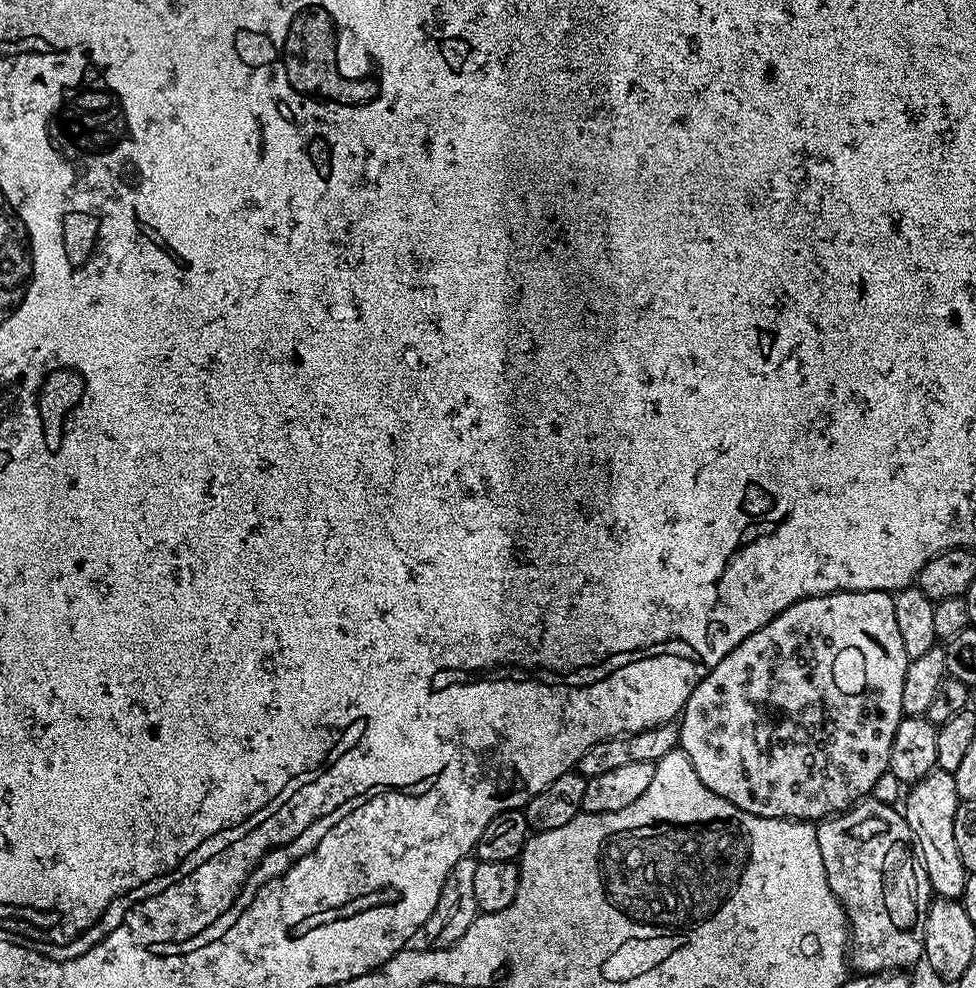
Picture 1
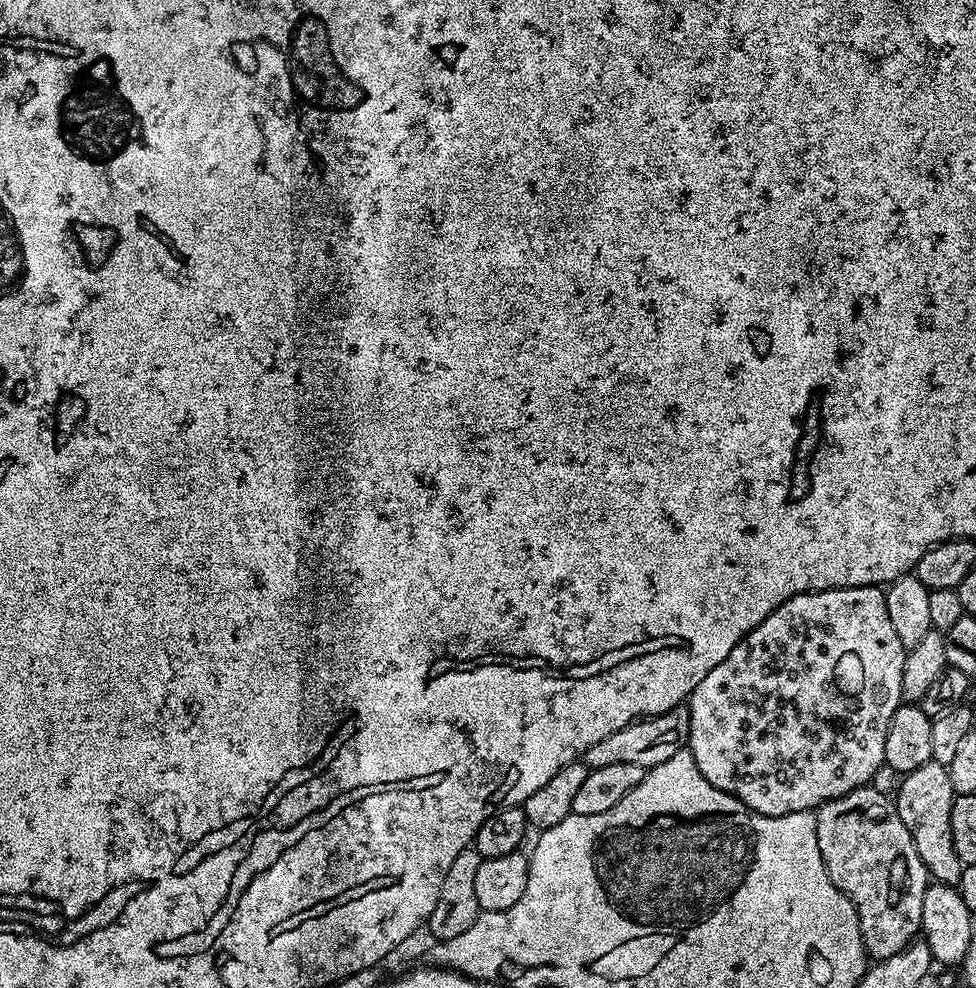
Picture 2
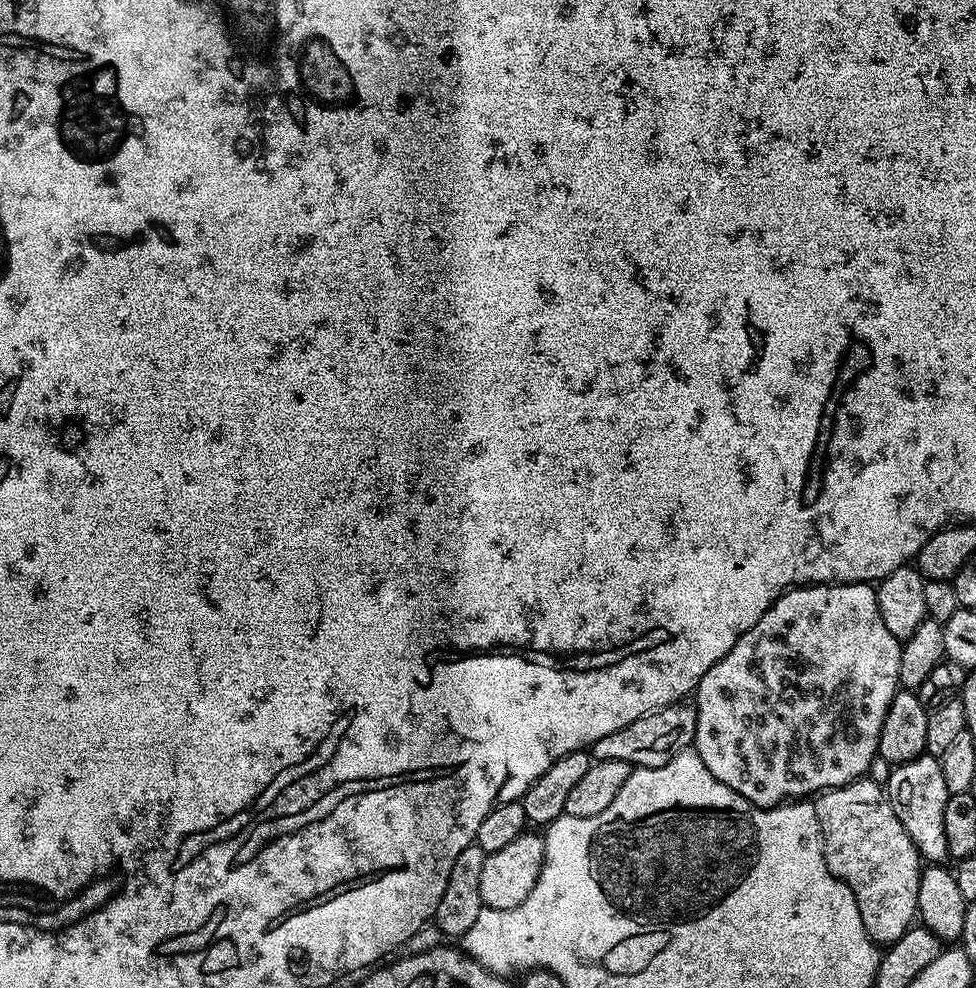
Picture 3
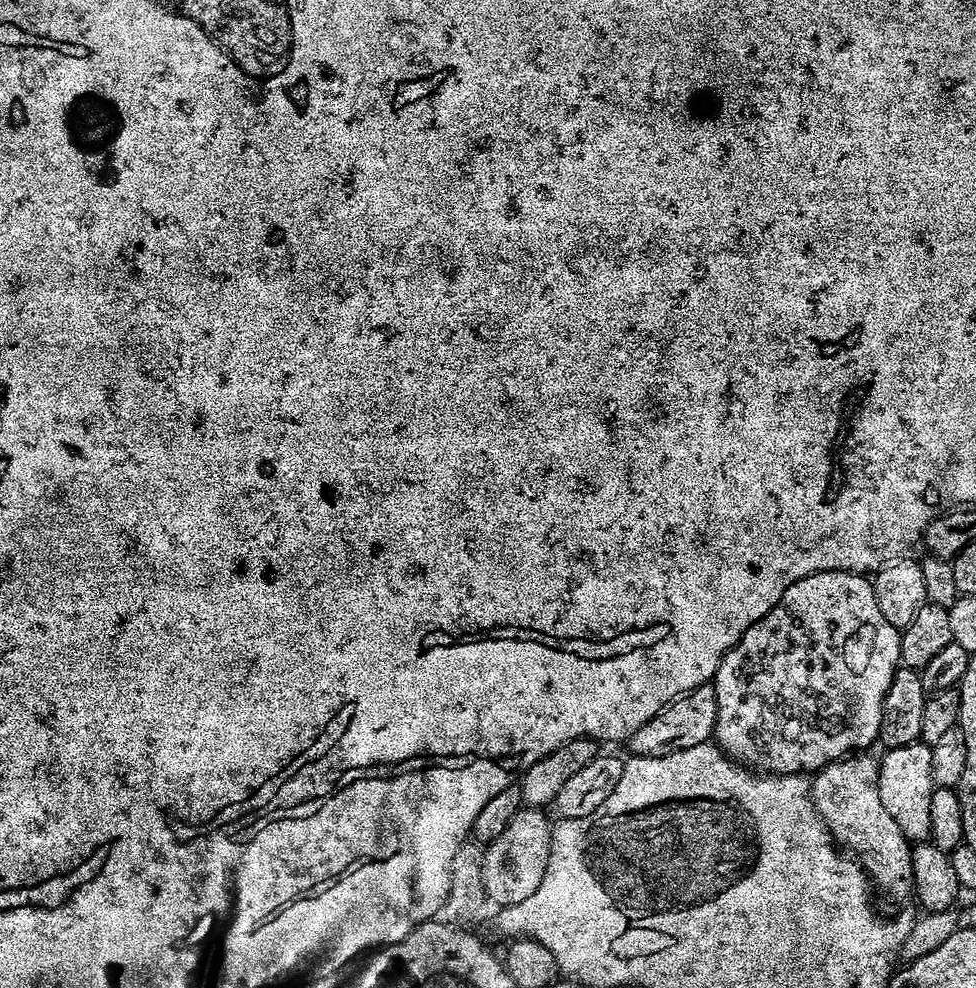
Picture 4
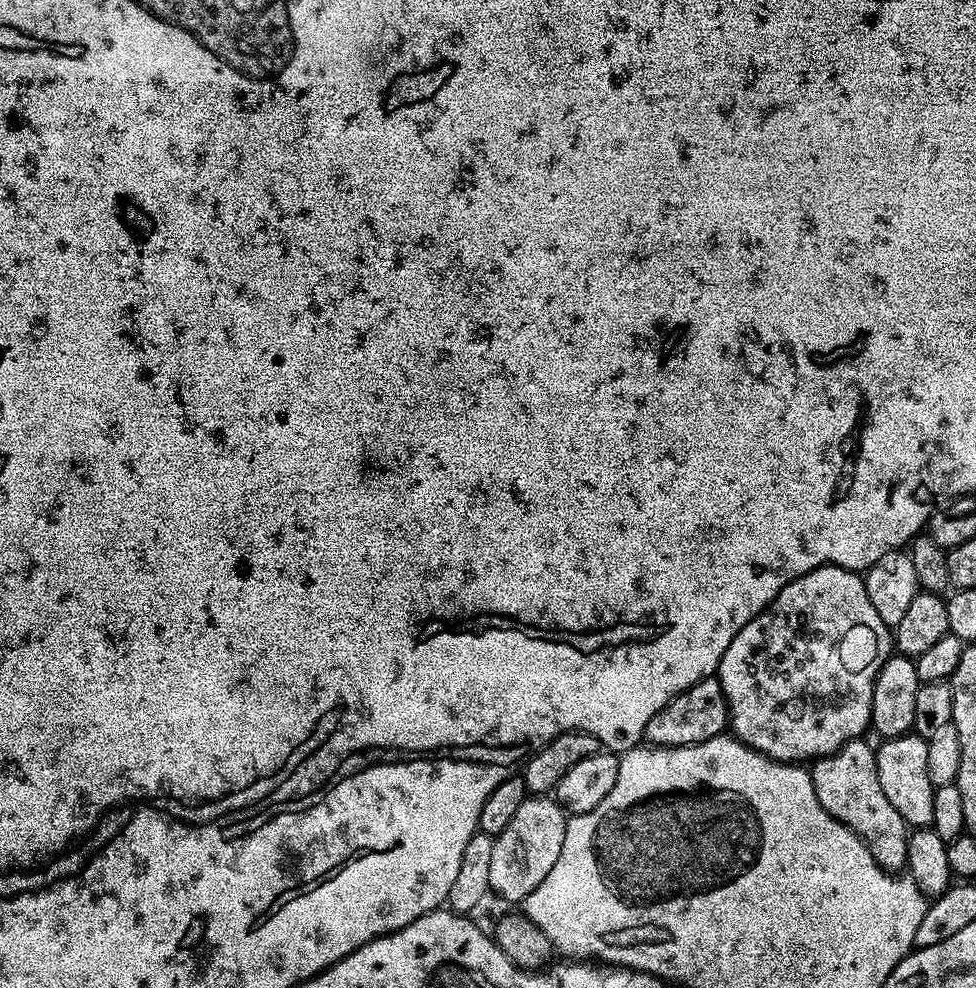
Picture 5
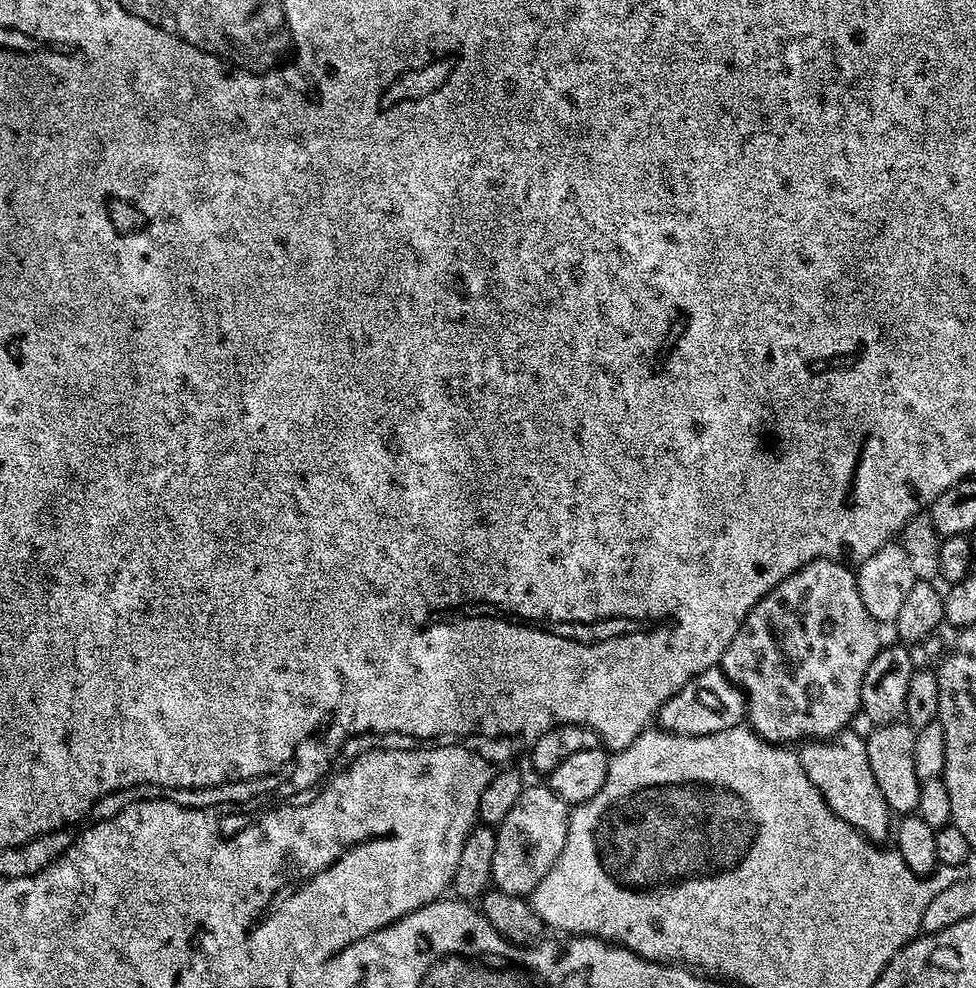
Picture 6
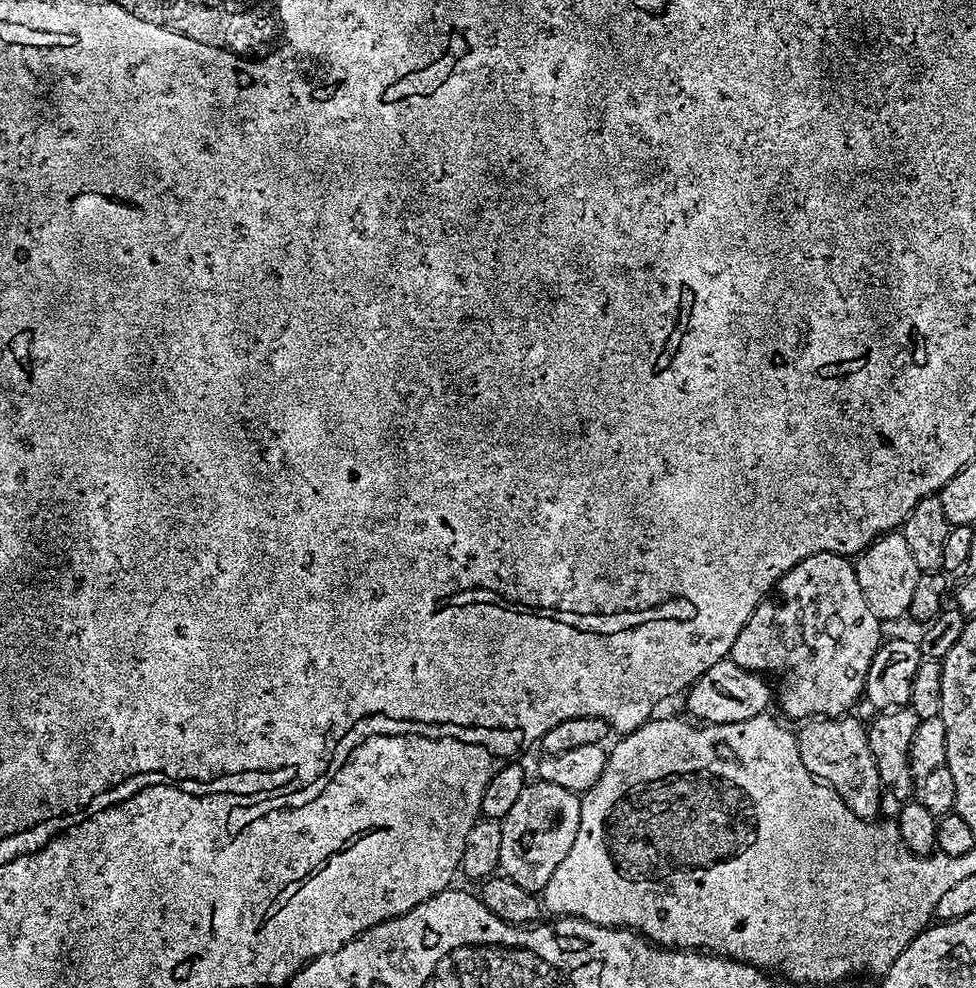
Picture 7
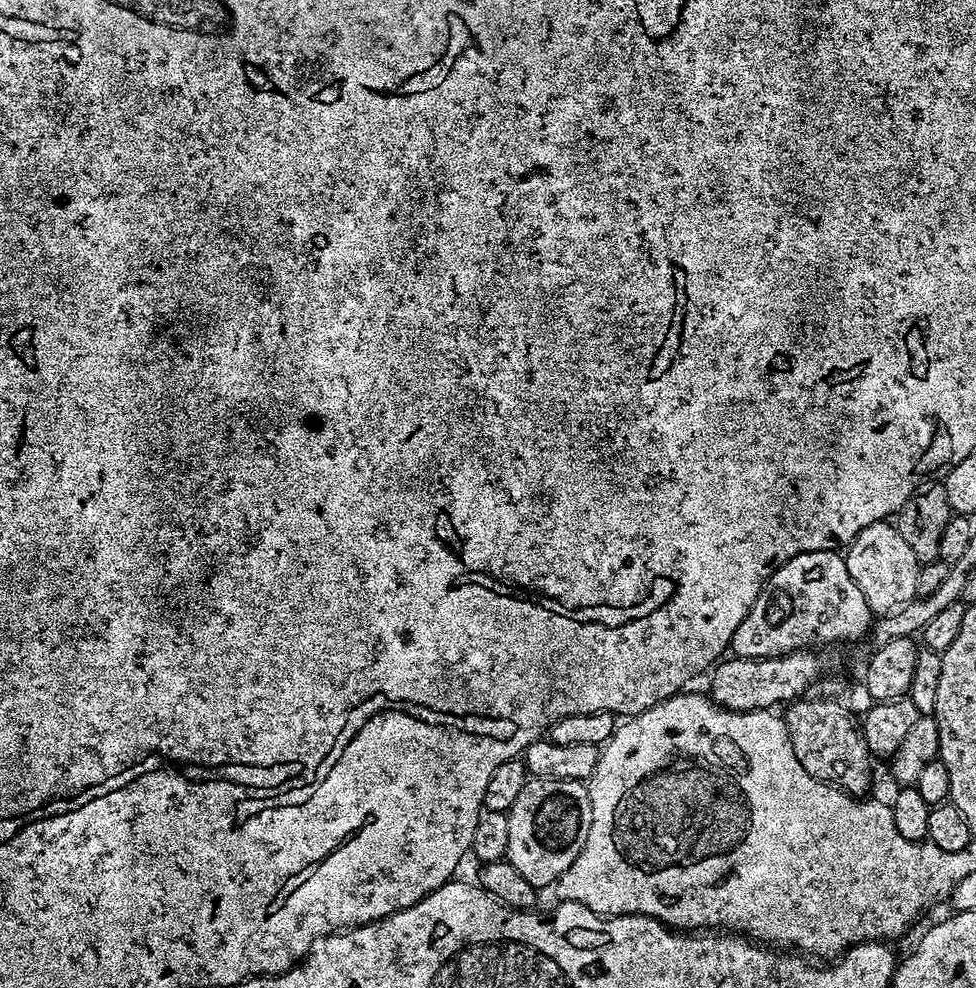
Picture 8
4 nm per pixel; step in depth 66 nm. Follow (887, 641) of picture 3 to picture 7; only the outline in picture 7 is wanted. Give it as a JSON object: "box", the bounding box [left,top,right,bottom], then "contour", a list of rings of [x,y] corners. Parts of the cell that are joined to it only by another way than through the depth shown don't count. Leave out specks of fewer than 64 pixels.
{"box":[730,552,882,722],"contour":[[[833,552],[814,554],[794,566],[752,611],[746,626],[734,638],[730,658],[740,668],[759,672],[774,680],[774,700],[795,722],[813,718],[839,718],[851,710],[864,695],[864,683],[871,660],[882,643],[882,621],[874,618],[858,586],[853,561]]]}

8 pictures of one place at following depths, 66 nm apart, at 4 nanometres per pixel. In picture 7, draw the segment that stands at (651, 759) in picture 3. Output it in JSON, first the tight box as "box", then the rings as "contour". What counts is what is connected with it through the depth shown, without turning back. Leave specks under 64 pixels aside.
{"box":[686,658,774,724],"contour":[[[725,658],[714,662],[714,666],[706,670],[706,674],[694,681],[686,693],[686,699],[689,712],[687,715],[700,724],[746,722],[769,711],[768,703],[773,703],[774,688],[761,673],[740,668],[731,658]]]}

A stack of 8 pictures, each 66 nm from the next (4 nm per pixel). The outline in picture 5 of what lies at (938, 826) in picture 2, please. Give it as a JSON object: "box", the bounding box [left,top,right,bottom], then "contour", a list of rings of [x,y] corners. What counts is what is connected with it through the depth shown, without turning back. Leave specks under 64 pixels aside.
{"box":[875,732,935,827],"contour":[[[911,732],[905,736],[885,739],[881,744],[883,745],[880,748],[878,746],[875,753],[882,792],[909,827],[929,827],[933,820],[935,788],[932,787],[926,766],[926,759],[929,758],[927,741]]]}

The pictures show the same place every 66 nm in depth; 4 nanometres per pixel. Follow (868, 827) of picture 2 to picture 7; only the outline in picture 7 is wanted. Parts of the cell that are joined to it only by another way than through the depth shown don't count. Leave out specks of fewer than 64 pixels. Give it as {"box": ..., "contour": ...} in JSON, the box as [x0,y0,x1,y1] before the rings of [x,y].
{"box":[795,714,882,821],"contour":[[[845,714],[839,718],[813,718],[799,725],[800,732],[795,733],[796,746],[802,766],[811,776],[815,776],[821,784],[828,785],[836,791],[838,798],[854,813],[863,820],[875,821],[880,812],[880,792],[882,785],[878,770],[875,766],[874,756],[871,754],[870,744],[867,742],[868,729],[863,723],[854,719],[850,714]]]}

